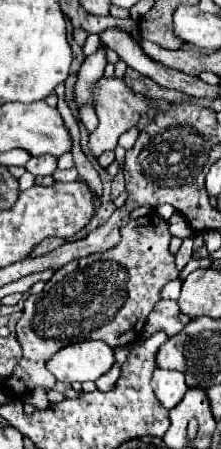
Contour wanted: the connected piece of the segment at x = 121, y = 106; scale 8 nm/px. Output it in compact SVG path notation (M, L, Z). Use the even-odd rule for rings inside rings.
M101 77L99 79L99 85L95 87L95 109L97 109L97 117L99 117L99 125L97 129L91 133L89 137L89 147L93 151L95 157L99 157L103 151L107 149L115 149L117 147L117 139L119 135L123 135L127 129L135 127L139 117L147 111L149 107L149 99L147 97L141 97L141 95L135 95L121 79L113 77Z

